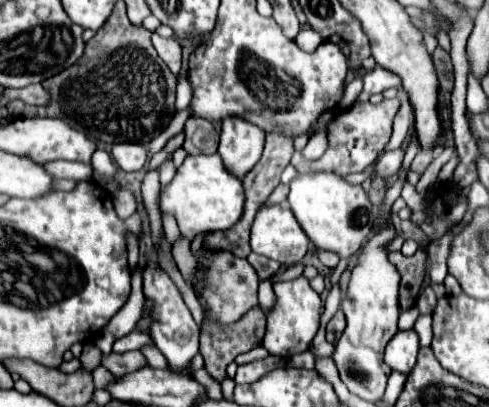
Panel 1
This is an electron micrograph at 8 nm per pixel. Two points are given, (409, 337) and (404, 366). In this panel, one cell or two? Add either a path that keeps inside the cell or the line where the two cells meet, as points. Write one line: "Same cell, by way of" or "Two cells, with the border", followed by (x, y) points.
Same cell, by way of (398, 348)

